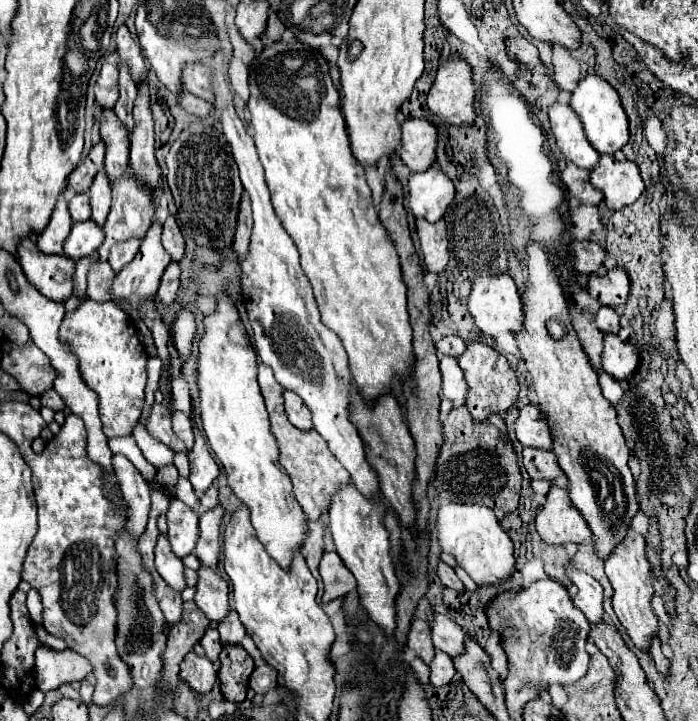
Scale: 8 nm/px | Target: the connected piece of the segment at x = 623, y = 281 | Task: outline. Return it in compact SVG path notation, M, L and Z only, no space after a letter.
M613 268L605 276L593 274L589 278L589 294L597 298L601 304L617 308L627 302L629 294L629 278L623 268Z

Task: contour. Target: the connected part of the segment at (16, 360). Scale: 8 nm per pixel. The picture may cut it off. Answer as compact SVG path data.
M31 340L5 354L1 368L11 374L25 392L31 392L31 396L41 396L45 390L51 390L57 378L57 370L49 364L49 358L45 358Z

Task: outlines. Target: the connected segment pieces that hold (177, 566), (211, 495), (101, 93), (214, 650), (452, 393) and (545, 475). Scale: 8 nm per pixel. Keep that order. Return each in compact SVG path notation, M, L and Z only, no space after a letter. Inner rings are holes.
M159 534L157 546L155 546L155 568L161 574L161 578L175 590L181 592L185 588L183 580L183 562L177 558L171 550L171 544L167 540L167 534Z
M213 484L203 496L201 496L201 512L207 512L209 508L215 508L219 504L219 500L217 500L217 484Z
M105 62L101 68L101 74L95 84L95 100L103 108L113 108L115 102L119 100L119 68L117 64Z
M209 628L205 632L205 636L201 638L201 646L205 648L205 656L211 660L211 662L217 662L219 660L219 652L221 652L221 640L219 640L219 632Z
M445 356L441 360L441 376L443 376L443 396L451 402L465 402L469 386L457 364L457 358Z
M523 448L523 466L533 480L553 482L555 478L563 476L563 472L557 464L557 456L551 450Z

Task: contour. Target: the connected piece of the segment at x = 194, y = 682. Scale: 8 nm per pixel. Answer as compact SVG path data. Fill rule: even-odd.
M189 652L179 664L179 678L185 680L193 692L203 696L211 692L217 680L217 668L205 656L197 656L195 652Z

